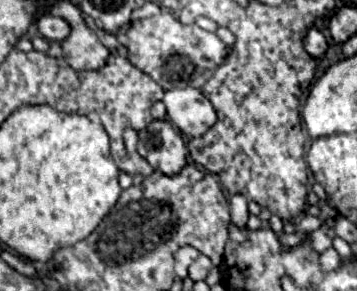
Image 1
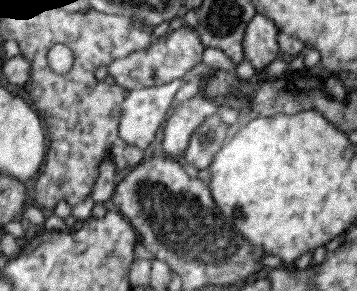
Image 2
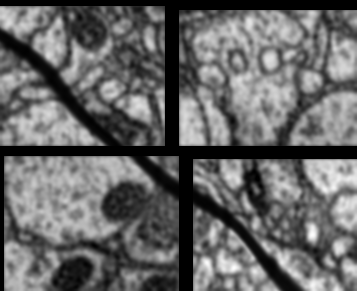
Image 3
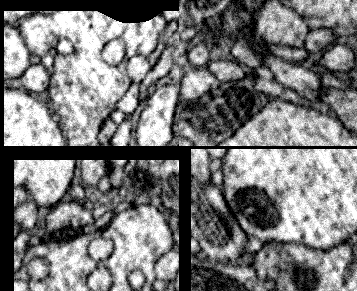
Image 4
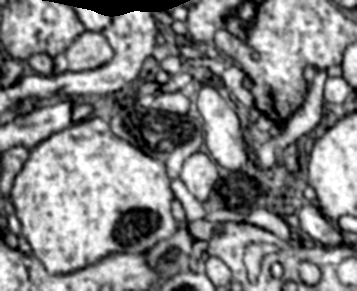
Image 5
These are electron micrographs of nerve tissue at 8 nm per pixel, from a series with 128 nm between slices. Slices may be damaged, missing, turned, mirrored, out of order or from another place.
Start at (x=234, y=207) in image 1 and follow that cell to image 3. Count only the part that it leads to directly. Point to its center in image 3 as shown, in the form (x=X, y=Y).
(x=230, y=166)

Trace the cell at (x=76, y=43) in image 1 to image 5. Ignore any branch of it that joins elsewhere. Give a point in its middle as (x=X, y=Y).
(x=92, y=50)

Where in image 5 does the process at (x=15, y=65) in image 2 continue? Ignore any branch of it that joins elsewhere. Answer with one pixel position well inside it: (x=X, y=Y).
(x=337, y=91)

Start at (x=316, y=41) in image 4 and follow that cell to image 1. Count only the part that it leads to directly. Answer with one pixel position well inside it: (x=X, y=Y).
(x=54, y=29)

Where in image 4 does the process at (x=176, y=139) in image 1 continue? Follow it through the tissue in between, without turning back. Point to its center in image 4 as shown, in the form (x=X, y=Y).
(x=194, y=83)

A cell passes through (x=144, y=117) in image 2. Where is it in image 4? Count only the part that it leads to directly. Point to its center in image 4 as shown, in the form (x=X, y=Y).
(x=153, y=131)

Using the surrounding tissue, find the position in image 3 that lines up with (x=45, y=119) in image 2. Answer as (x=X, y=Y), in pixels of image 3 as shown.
(x=281, y=125)

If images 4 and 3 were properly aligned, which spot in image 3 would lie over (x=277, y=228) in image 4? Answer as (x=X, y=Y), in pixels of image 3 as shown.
(x=108, y=221)

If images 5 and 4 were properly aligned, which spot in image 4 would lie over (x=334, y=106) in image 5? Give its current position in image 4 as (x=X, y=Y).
(x=39, y=99)

